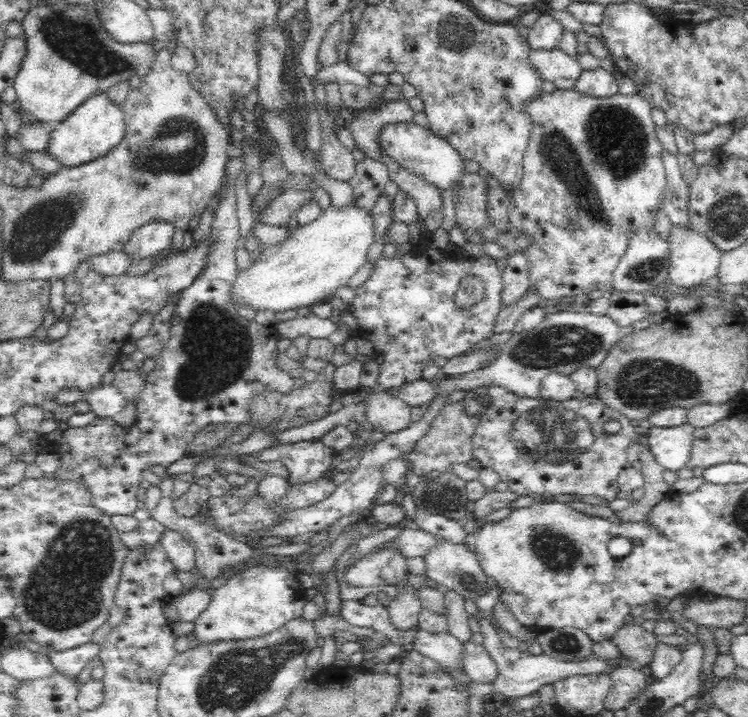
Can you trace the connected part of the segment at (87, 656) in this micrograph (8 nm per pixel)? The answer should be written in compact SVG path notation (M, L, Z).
M88 642L84 645L69 650L46 652L51 664L68 677L78 677L82 670L88 665L98 653L100 653L100 644Z

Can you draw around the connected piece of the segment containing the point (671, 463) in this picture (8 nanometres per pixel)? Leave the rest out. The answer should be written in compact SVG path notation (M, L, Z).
M686 422L682 426L660 428L652 426L646 432L646 447L656 463L666 470L678 471L686 466L692 450L694 426Z

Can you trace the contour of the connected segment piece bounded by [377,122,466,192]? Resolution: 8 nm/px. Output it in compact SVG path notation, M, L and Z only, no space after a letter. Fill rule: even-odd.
M396 122L386 124L378 134L378 141L385 156L409 174L419 176L427 184L432 184L439 191L446 191L457 186L458 178L464 170L464 161L456 150L444 138L433 134L429 129L414 122Z

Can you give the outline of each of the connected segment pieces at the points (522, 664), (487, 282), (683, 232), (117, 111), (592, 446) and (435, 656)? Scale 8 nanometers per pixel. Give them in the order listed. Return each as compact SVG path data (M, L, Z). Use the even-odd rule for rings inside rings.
M481 619L480 625L482 626L480 632L483 637L482 646L494 660L498 670L498 677L492 682L493 692L502 694L502 696L518 699L568 676L610 673L615 670L615 666L611 668L604 660L595 658L595 655L592 655L592 658L588 658L588 660L580 660L580 662L562 662L543 653L532 655L528 651L522 652L519 648L507 650L502 647L496 628L492 623L490 624L490 622Z
M410 250L410 252L397 251L394 258L387 258L384 254L376 260L376 266L370 274L370 278L353 290L354 298L352 305L348 308L356 317L357 330L355 336L362 336L374 344L375 353L382 356L382 366L380 366L377 384L384 391L390 392L392 389L400 390L408 383L419 381L422 378L422 370L433 364L436 356L452 358L464 354L473 348L480 340L488 337L492 332L492 327L501 311L500 288L502 288L502 273L497 266L496 258L492 256L480 256L480 258L470 258L470 260L446 260L444 264L432 262L426 250ZM464 277L478 277L484 283L485 297L469 309L458 309L454 305L454 294L459 286L459 281Z
M674 225L666 241L668 241L669 249L668 282L676 284L676 286L694 287L716 280L723 253L710 242L710 239L705 234L696 232L690 227Z
M98 93L84 101L64 122L53 126L45 150L64 168L76 168L105 156L114 146L120 145L124 128L121 107L112 103L106 93Z
M484 384L474 390L474 395L464 402L466 412L470 417L478 416L478 424L472 436L473 458L482 464L483 468L492 468L498 472L502 482L508 484L508 490L526 495L580 494L580 496L600 496L603 504L616 500L621 488L617 479L620 470L627 463L626 449L638 435L634 431L634 423L624 414L605 406L597 395L586 396L584 400L572 398L570 401L558 402L539 398L522 398L517 394L495 384ZM488 394L493 400L489 409L480 413L481 402L474 396ZM615 420L621 424L621 429L614 434L608 434L603 429L603 423Z
M418 628L416 630L416 638L414 638L414 642L409 646L415 652L426 656L427 658L433 659L442 670L446 670L446 672L452 672L459 670L461 666L459 666L459 659L462 653L461 643L449 632L426 632L422 630L422 628Z

